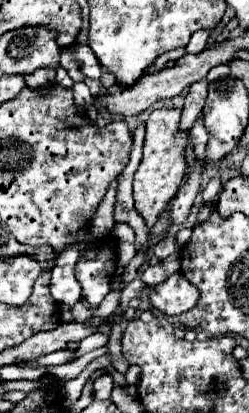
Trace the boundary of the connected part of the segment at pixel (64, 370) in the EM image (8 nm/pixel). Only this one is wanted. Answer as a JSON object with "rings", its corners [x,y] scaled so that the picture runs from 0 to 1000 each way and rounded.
{"rings":[[[418,838],[345,855],[281,879],[233,886],[177,886],[177,891],[189,896],[193,908],[221,910],[253,923],[273,923],[309,915],[361,877],[422,860],[426,852],[434,852],[434,847],[426,847],[426,838]]]}

